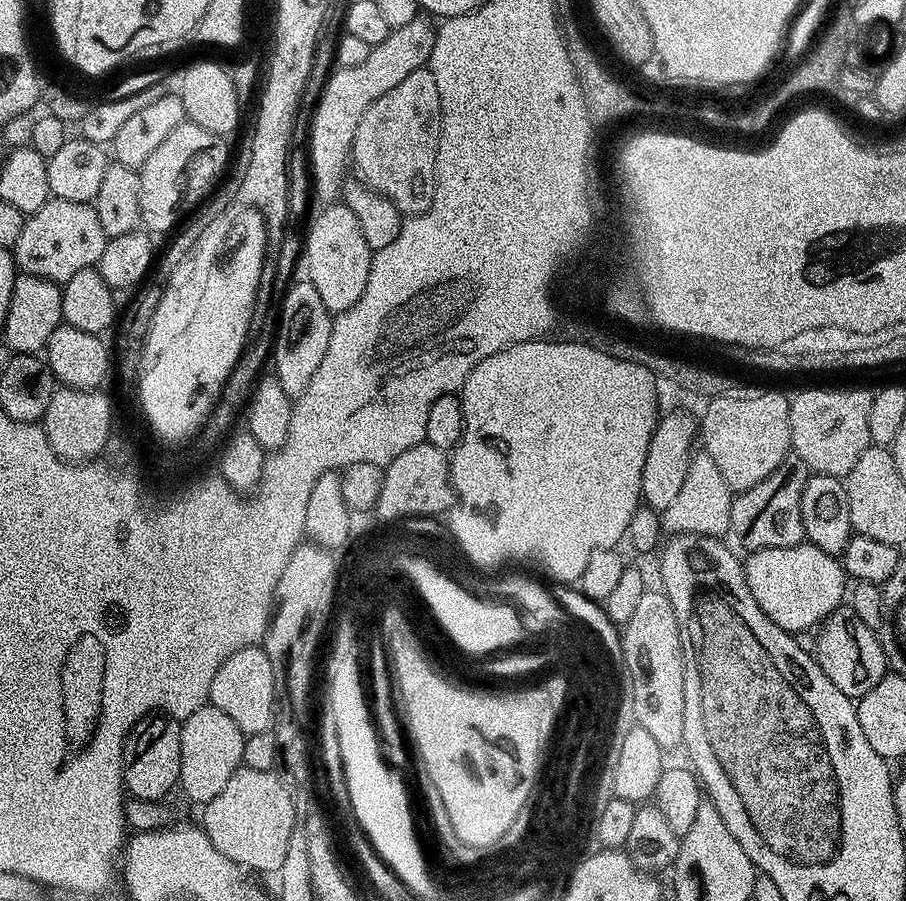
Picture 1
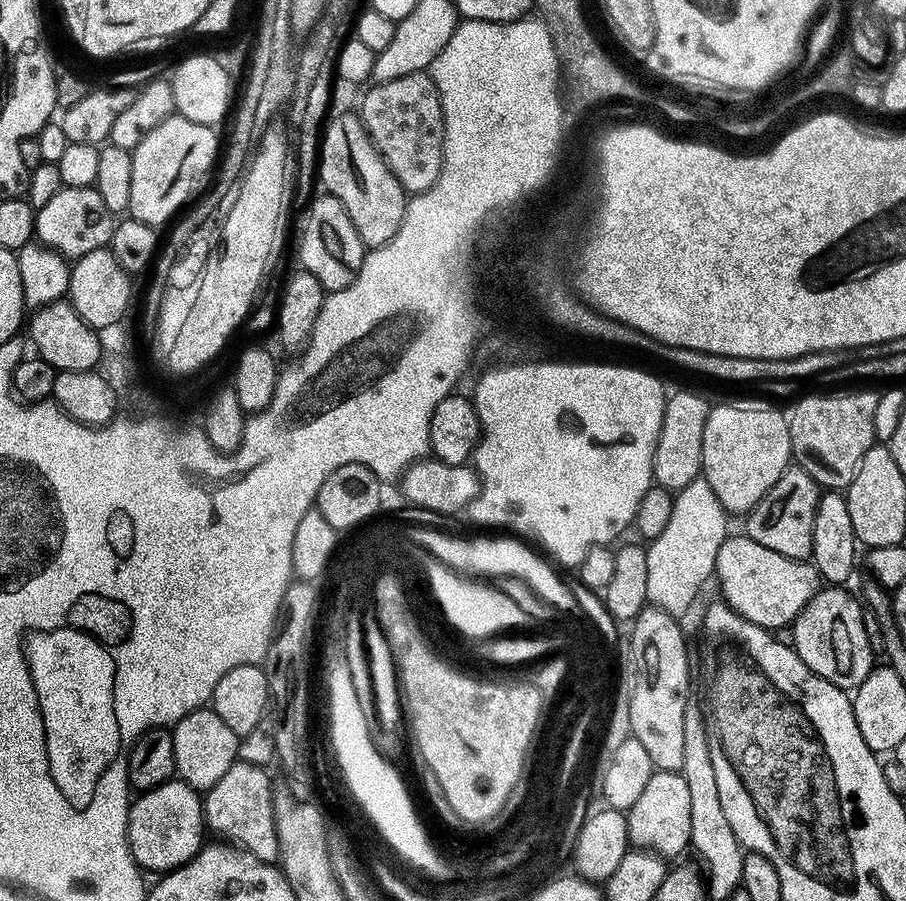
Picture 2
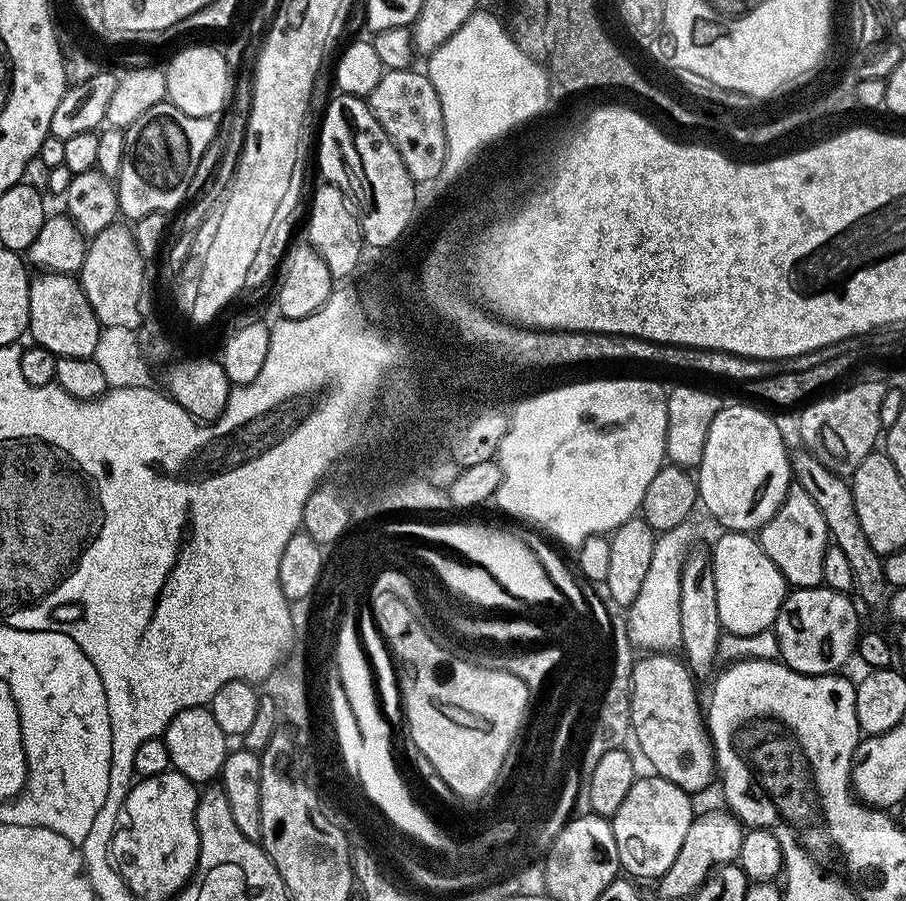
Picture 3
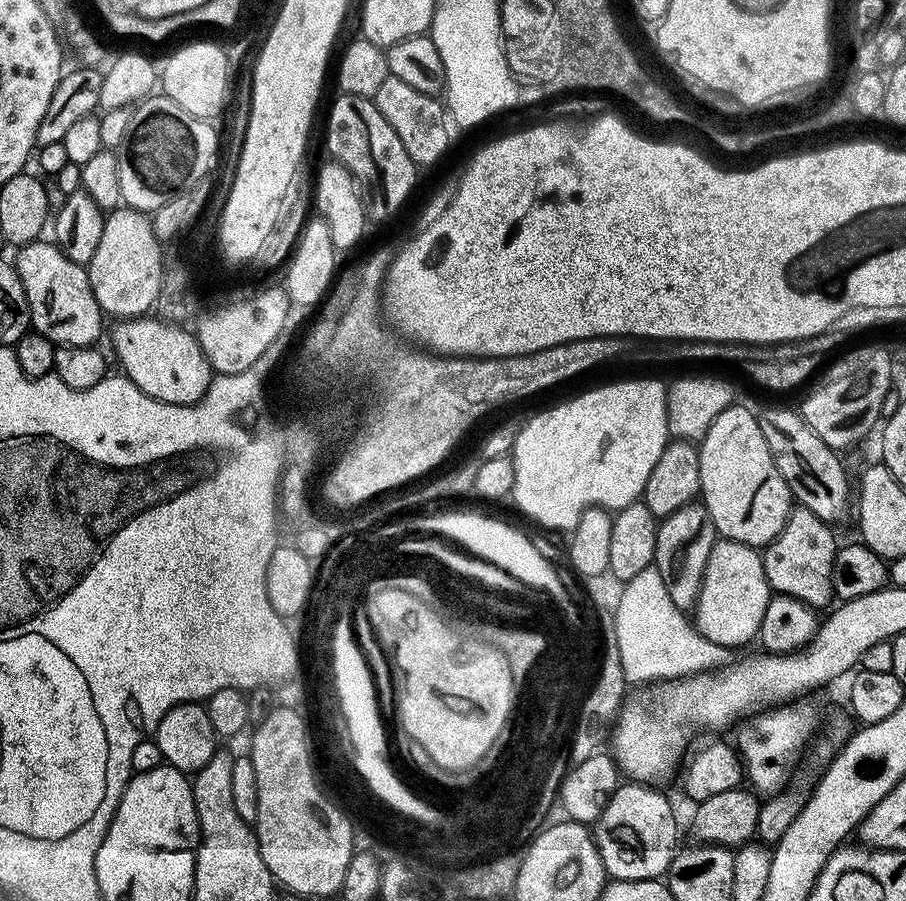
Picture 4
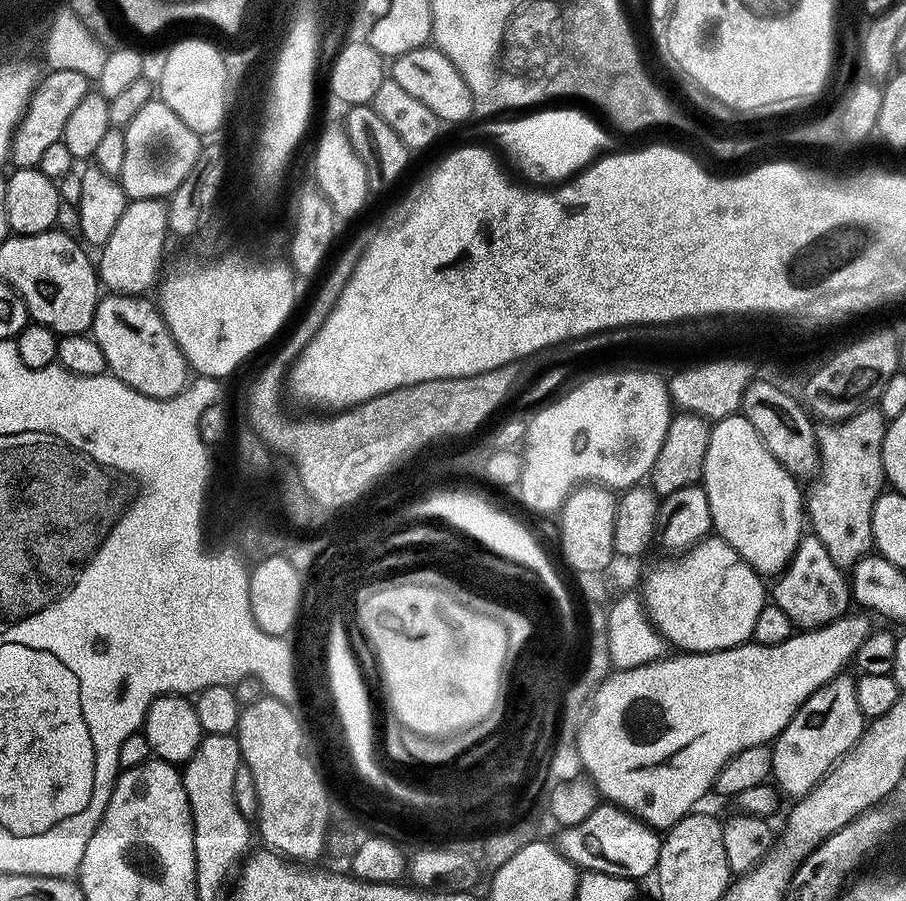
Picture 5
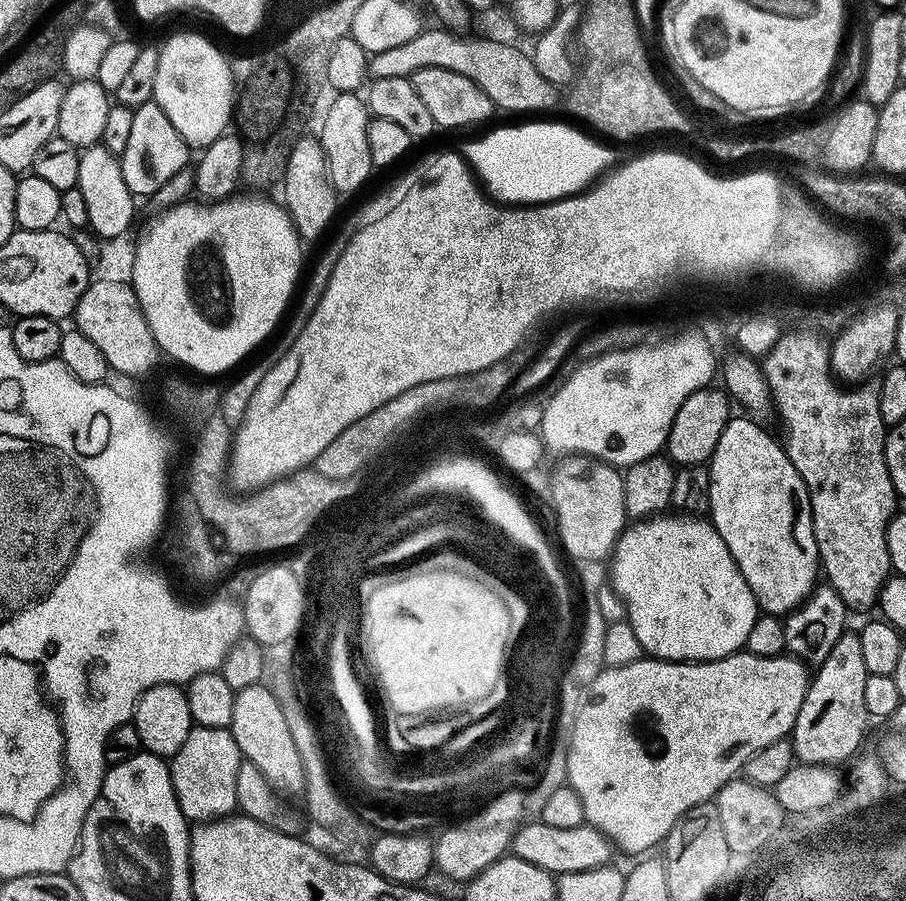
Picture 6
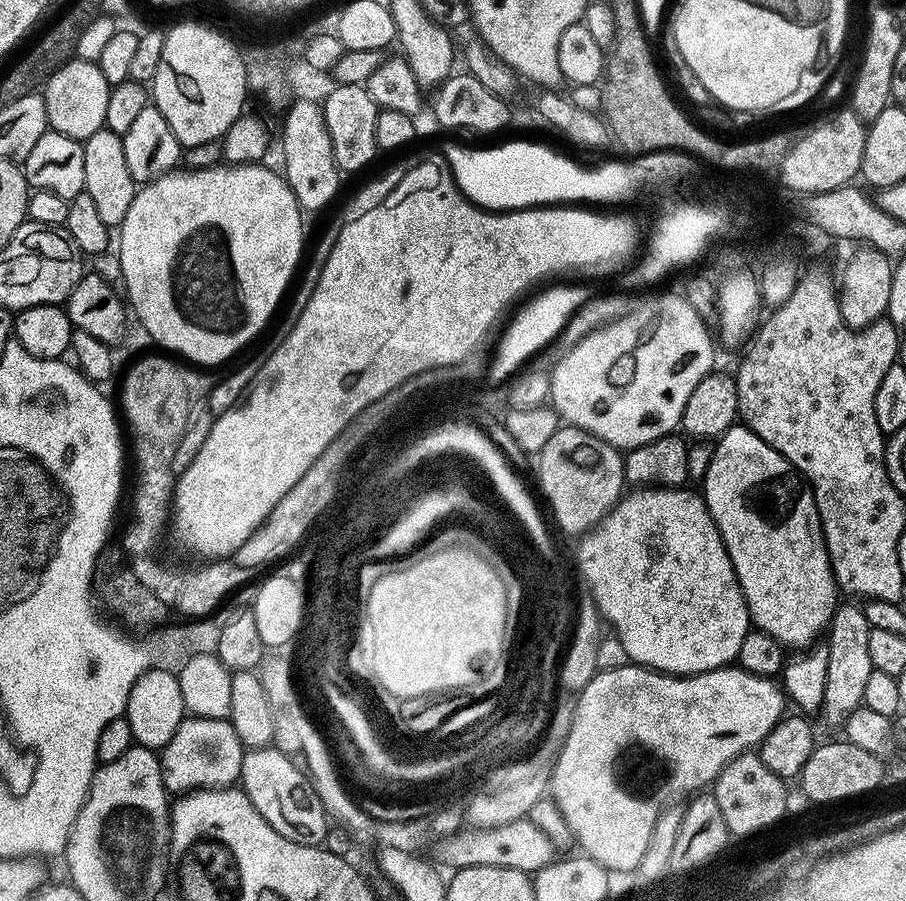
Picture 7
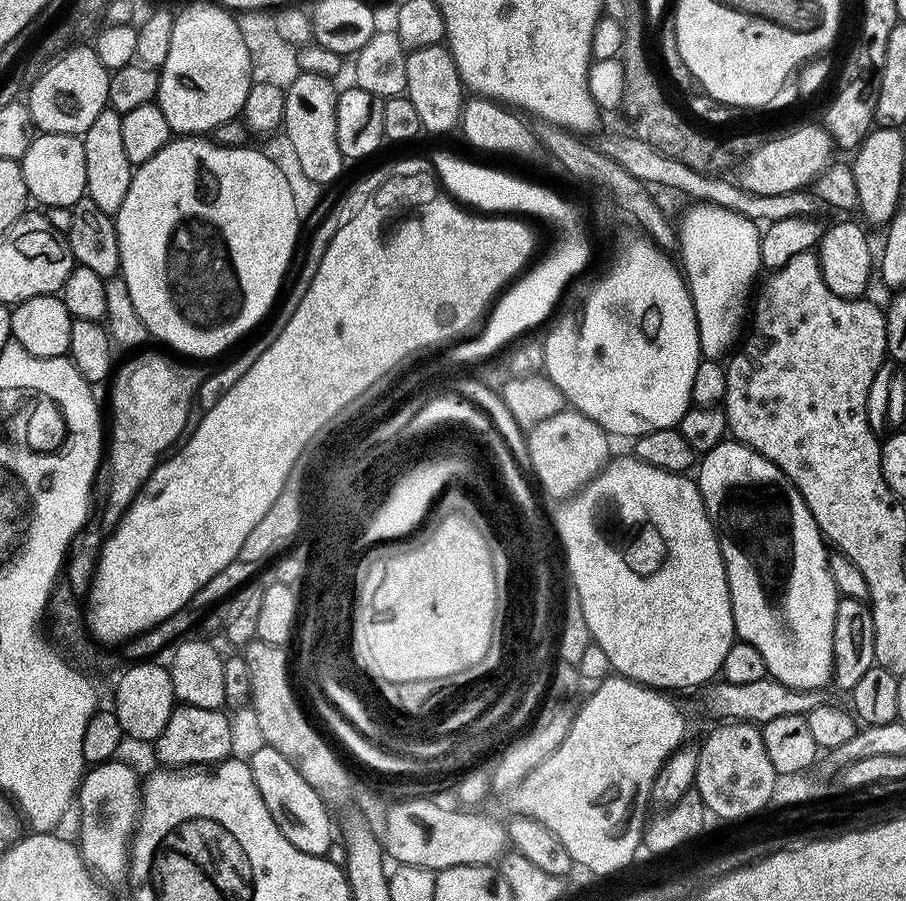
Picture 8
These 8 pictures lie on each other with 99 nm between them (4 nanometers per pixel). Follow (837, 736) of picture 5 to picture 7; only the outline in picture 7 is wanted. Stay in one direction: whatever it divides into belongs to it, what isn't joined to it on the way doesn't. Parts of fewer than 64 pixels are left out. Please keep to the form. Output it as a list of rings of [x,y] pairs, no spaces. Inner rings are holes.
[[[841,603],[832,613],[830,627],[827,629],[826,647],[828,649],[828,665],[826,666],[826,690],[822,716],[836,726],[843,725],[848,716],[864,703],[866,678],[874,671],[869,651],[870,634],[873,626],[867,620],[863,607],[855,608],[852,604]]]

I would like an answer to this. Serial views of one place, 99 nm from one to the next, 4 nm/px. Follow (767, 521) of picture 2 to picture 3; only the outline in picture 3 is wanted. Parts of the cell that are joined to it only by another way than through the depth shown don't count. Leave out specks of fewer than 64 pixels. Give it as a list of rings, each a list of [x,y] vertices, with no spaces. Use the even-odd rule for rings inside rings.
[[[789,484],[786,498],[782,506],[778,506],[774,518],[758,529],[758,539],[762,550],[766,550],[766,558],[778,566],[792,588],[819,588],[824,584],[822,562],[830,546],[826,518],[822,518],[822,510],[818,510],[814,498],[810,498],[800,484]]]

